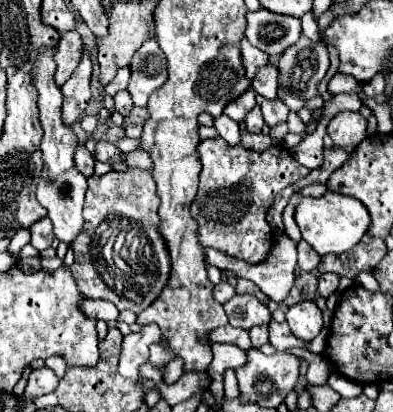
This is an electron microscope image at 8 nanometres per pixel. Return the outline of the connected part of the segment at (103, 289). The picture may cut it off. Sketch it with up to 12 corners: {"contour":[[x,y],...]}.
{"contour":[[88,179],[70,267],[86,299],[144,311],[170,279],[156,183]]}

